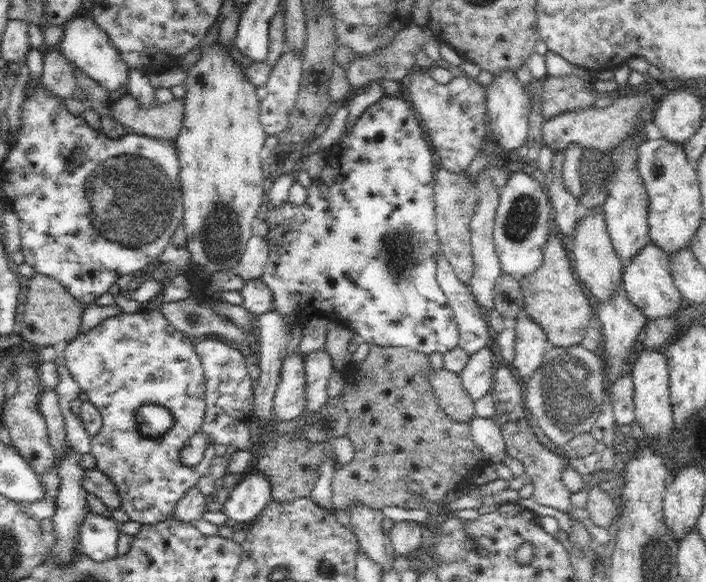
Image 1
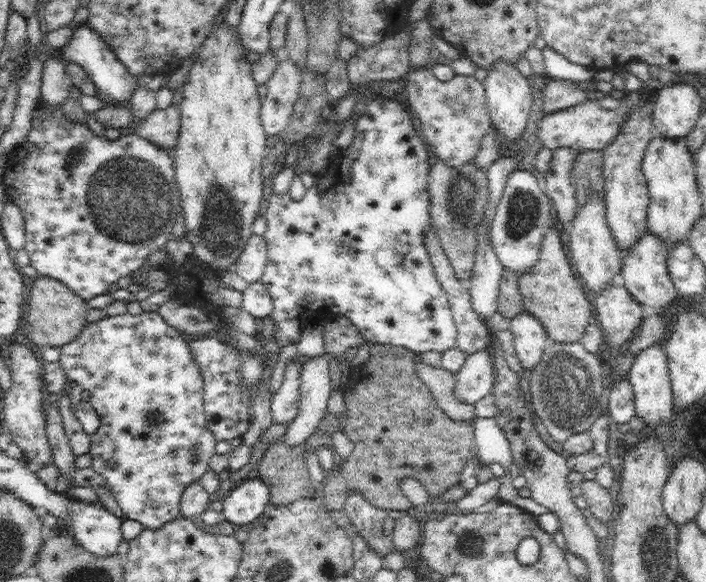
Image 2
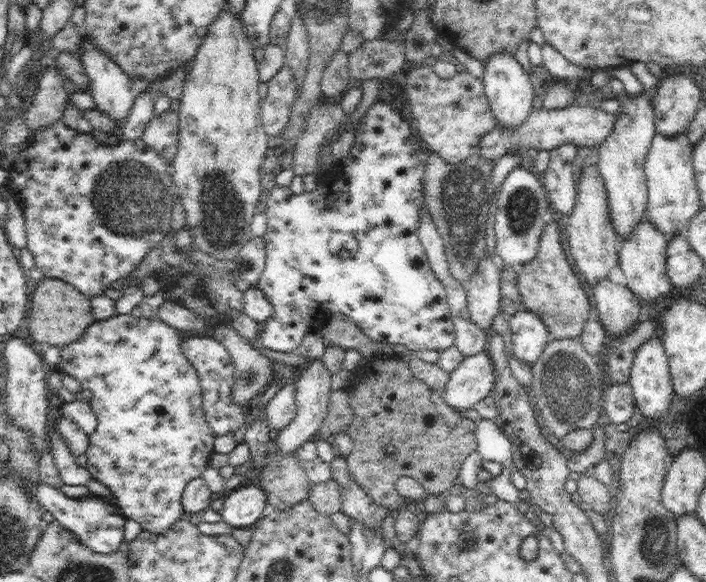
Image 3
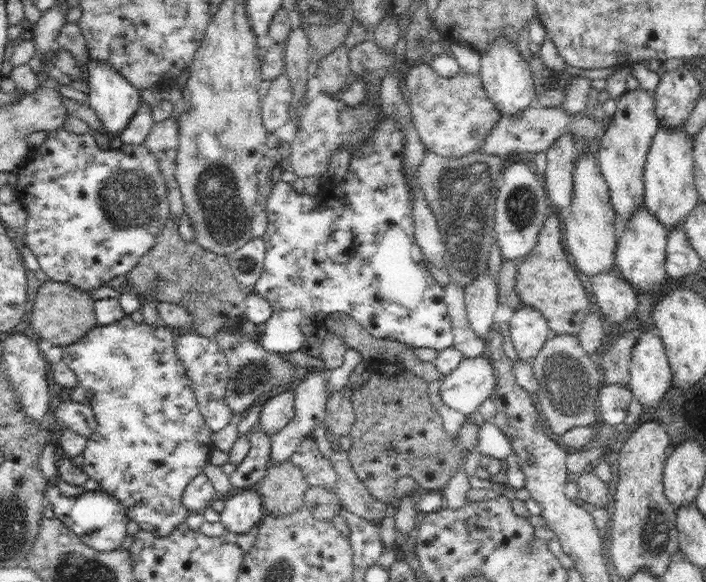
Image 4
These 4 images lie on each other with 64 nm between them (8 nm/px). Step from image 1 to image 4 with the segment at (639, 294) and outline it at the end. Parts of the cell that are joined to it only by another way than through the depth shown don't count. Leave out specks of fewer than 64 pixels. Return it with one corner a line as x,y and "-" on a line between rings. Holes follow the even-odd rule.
639,204
631,218
621,220
617,224
617,248
615,248
615,264
623,278
633,282
639,288
659,292
663,284
669,282
665,272
665,246
667,246
667,228
661,224
645,204

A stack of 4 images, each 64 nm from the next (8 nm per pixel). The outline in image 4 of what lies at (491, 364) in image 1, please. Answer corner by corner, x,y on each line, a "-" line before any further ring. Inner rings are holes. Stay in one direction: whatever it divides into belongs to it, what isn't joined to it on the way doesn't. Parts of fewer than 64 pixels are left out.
487,356
463,358
461,364
441,380
439,400
443,406
453,408
471,422
471,416
479,410
481,402
493,396
495,370

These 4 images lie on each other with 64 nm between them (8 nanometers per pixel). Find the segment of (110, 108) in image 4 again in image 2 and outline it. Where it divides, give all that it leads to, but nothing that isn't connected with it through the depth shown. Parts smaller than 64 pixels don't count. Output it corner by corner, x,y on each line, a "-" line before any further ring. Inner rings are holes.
83,24
81,28
75,28
73,36
71,36
71,42
67,48
61,50
61,58
65,60
71,60
71,62
77,62
85,76
91,80
93,88
95,88
95,98
99,102
103,102
107,108
113,106
113,108
121,108
121,106
127,106
135,88
139,86
145,86
147,90
151,92
157,92
159,88
163,88
165,84
165,76
151,76
151,78
135,78
135,76
129,76
125,70
125,64
121,64
115,56
115,52
101,40
101,36
97,32
93,32
89,28
89,24

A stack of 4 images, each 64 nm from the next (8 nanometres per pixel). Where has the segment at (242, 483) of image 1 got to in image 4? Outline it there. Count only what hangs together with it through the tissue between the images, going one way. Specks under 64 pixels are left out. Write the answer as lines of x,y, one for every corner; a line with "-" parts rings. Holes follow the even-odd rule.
253,490
235,492
229,500
225,500
225,508
219,514
219,522
227,530
227,536
239,536
247,534
253,526
257,526
263,520
265,512
261,506
261,498

